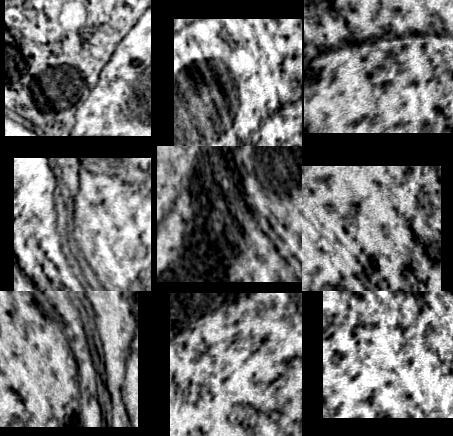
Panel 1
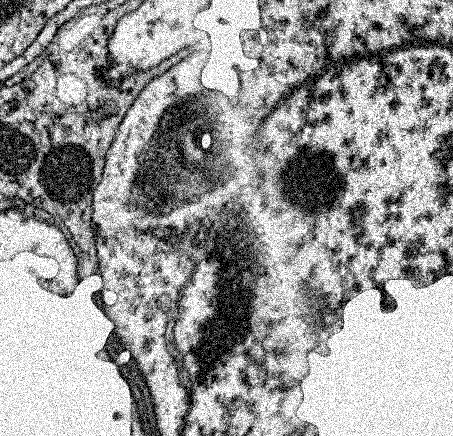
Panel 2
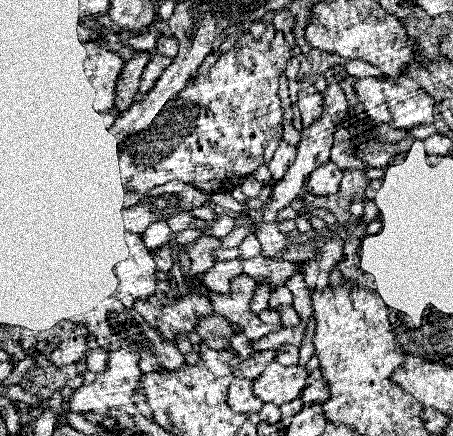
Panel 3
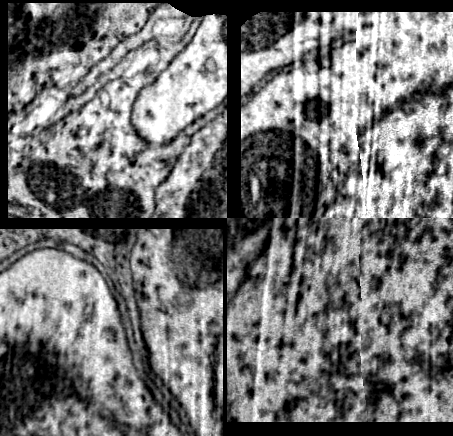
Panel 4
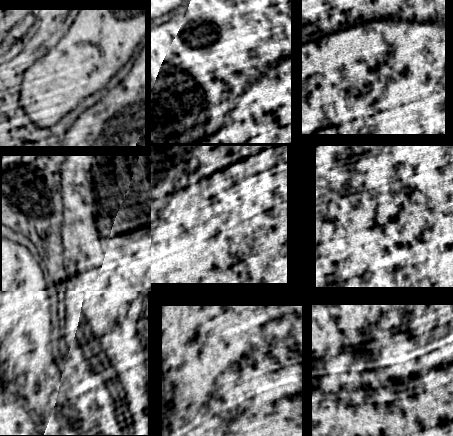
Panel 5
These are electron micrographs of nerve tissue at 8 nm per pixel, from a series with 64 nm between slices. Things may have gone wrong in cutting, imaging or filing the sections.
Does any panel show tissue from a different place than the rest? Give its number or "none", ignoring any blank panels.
3

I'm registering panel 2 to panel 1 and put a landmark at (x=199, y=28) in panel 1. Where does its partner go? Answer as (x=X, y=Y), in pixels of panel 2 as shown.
(x=184, y=67)

